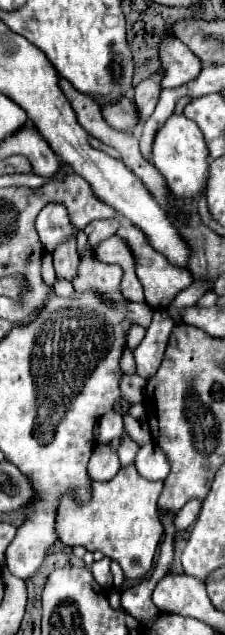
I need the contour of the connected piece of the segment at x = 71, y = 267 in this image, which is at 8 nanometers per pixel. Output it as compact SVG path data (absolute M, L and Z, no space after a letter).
M72 235L68 241L60 243L54 251L52 251L52 259L54 259L54 269L58 277L66 277L72 279L78 267L78 251L76 251L76 237Z

